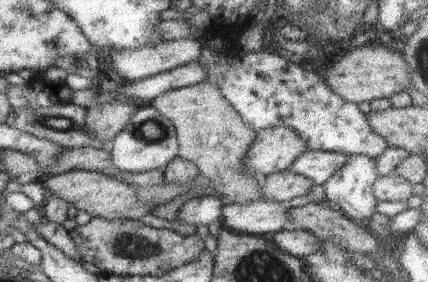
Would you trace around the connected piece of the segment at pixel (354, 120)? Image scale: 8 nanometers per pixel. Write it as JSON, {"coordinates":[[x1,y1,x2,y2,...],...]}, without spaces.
{"coordinates":[[203,39,203,48,199,62,206,72,206,81,215,85,220,93,231,103,231,106,240,114,240,117,253,130,259,132,272,127,291,127,308,145,308,150,322,150,344,155,366,154,373,158,380,157,381,153,388,149,384,137,380,137,371,127,357,103,350,103,336,95,328,86,324,77,304,69,298,63,286,60,280,55,259,50,252,53,244,53,242,57,232,57,230,53,224,53,222,57,209,49]]}

